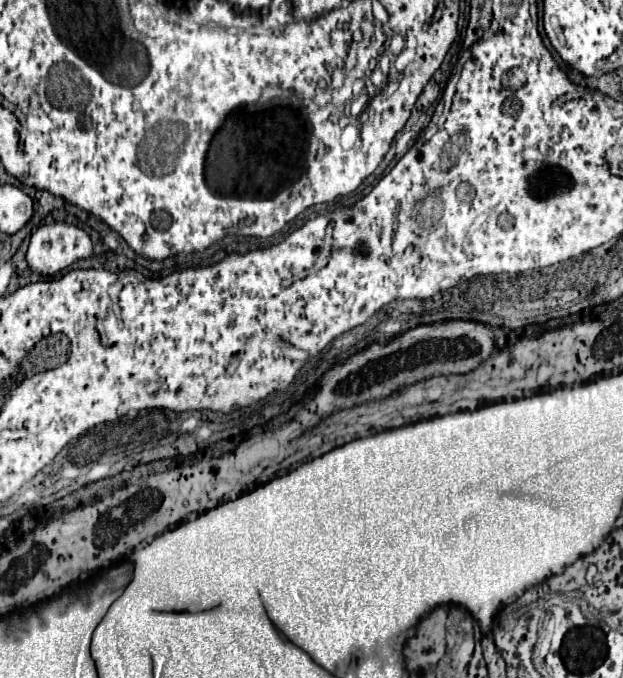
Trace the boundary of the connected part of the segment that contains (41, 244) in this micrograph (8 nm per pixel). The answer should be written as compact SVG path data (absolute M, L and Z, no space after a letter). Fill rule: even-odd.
M54 221L50 225L38 227L32 233L30 243L28 243L28 251L26 251L26 261L28 261L30 269L36 269L42 275L56 275L58 271L70 267L72 263L76 263L80 259L88 259L88 257L94 257L96 261L106 261L110 257L110 253L106 251L106 253L94 255L94 245L90 241L90 235L84 229L70 225L66 221Z

